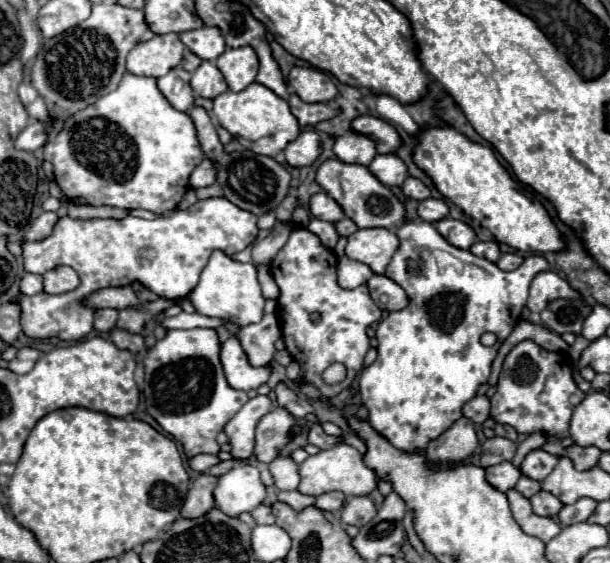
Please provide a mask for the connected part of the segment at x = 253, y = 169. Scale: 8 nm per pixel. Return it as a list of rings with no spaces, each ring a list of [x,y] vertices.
[[[191,107],[189,115],[195,123],[197,129],[197,139],[199,145],[203,149],[203,153],[215,161],[217,167],[217,179],[215,185],[197,189],[197,197],[199,199],[207,199],[207,197],[225,197],[231,203],[235,203],[241,209],[247,209],[255,215],[263,215],[271,209],[277,209],[279,203],[287,197],[289,191],[289,183],[291,183],[291,175],[273,159],[273,157],[265,157],[265,155],[257,155],[251,151],[241,151],[241,153],[225,153],[223,143],[217,137],[217,129],[211,123],[211,117],[207,115],[207,111],[203,107]]]

